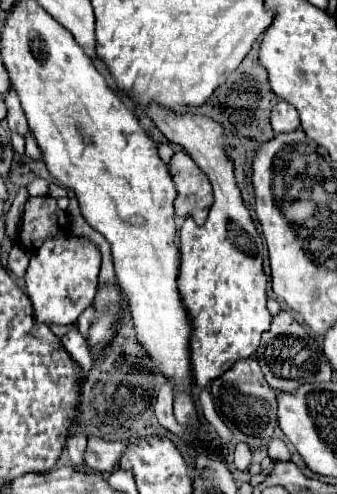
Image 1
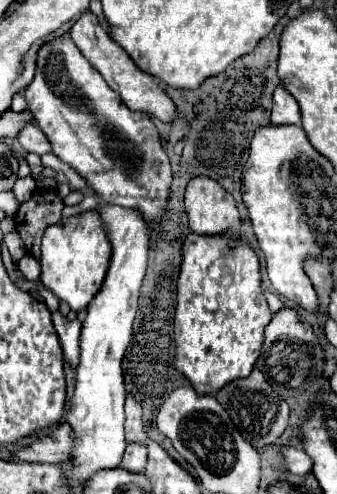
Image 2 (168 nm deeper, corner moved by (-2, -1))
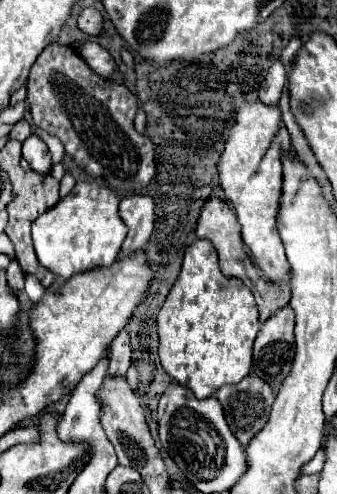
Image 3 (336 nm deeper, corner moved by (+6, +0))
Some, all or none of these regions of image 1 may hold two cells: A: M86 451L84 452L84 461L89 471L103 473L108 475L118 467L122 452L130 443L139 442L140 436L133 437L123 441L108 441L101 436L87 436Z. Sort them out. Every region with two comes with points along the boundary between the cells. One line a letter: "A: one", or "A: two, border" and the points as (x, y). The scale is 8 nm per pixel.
A: one

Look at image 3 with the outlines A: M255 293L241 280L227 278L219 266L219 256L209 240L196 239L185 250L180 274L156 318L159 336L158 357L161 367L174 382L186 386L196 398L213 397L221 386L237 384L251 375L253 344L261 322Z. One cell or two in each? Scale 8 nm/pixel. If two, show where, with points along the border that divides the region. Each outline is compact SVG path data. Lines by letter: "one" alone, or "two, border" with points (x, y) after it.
A: one

